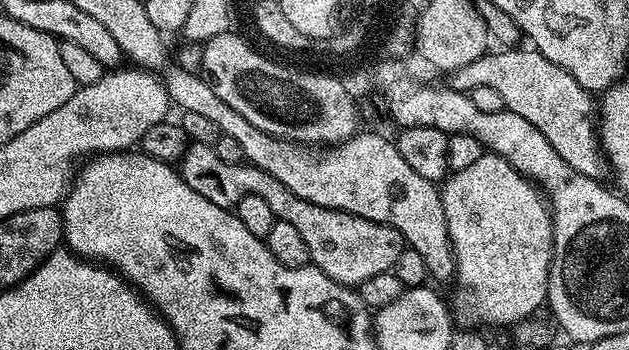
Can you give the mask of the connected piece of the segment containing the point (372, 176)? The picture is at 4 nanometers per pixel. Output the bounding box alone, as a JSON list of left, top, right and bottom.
[165,69,455,279]

